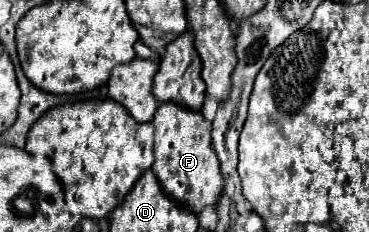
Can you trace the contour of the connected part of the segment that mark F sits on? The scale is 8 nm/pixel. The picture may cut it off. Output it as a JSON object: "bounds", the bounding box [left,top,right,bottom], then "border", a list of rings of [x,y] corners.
{"bounds":[152,103,224,215],"border":[[[162,103],[152,119],[152,125],[156,159],[152,171],[164,193],[178,201],[180,207],[186,207],[196,215],[204,207],[216,205],[224,191],[224,179],[220,173],[220,159],[212,149],[212,125],[202,117],[200,111],[190,111],[176,103]]]}

